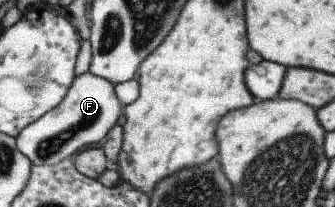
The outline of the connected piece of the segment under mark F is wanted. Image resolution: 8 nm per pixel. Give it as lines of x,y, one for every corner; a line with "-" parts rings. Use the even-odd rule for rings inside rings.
89,70
76,77
59,107
21,131
16,137
18,147
32,160
33,165
55,166
87,147
100,146
106,136
123,122
124,107
117,96
116,85

